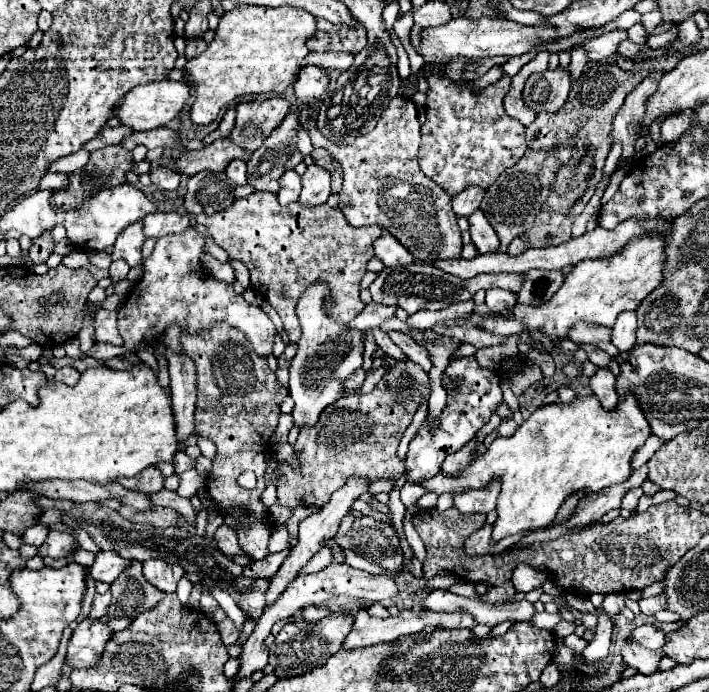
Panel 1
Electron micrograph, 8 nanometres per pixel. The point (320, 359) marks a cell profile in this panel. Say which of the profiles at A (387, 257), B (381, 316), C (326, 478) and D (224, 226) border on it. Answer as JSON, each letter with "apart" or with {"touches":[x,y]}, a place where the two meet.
{"A":"apart","B":{"touches":[355,330]},"C":{"touches":[321,413]},"D":{"touches":[322,307]}}

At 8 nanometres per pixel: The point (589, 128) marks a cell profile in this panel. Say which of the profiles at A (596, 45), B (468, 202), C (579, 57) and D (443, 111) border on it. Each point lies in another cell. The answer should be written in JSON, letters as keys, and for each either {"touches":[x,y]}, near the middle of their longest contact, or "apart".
{"A":{"touches":[600,60]},"B":"apart","C":{"touches":[580,75]},"D":{"touches":[525,138]}}

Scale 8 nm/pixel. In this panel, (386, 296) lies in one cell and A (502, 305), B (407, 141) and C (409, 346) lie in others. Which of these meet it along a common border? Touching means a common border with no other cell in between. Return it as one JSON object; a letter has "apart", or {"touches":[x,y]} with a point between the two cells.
{"A":{"touches":[504,288]},"B":{"touches":[423,261]},"C":"apart"}

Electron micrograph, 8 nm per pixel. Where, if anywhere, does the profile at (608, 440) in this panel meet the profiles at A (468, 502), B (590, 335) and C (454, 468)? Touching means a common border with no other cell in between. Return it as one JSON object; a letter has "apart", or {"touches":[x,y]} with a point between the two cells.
{"A":{"touches":[483,488]},"B":"apart","C":{"touches":[458,473]}}

